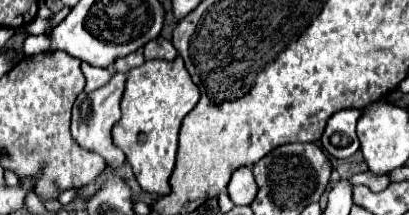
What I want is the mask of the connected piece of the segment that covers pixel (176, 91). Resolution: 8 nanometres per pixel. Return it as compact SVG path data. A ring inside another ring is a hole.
M175 57L173 61L147 61L127 73L121 119L113 127L113 143L125 153L139 185L147 193L167 195L171 191L169 177L175 167L179 127L197 101L199 87L191 81L181 57Z

